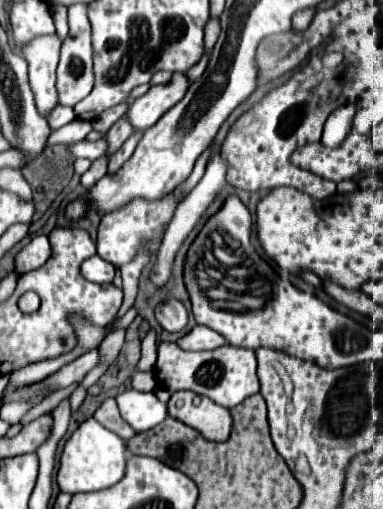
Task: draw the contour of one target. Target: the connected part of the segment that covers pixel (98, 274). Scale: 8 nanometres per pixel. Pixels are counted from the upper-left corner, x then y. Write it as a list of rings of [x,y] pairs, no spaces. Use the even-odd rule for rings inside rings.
[[[93,255],[81,263],[81,275],[91,283],[111,283],[115,277],[115,267],[99,255]]]

